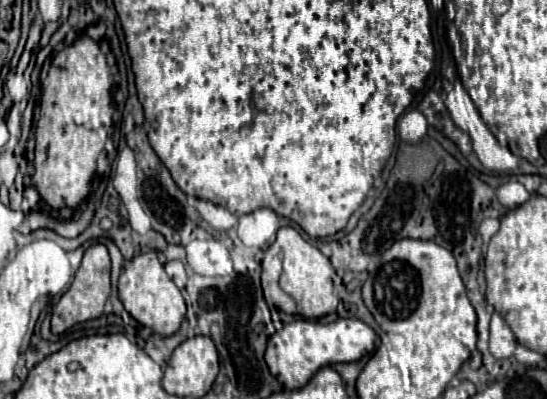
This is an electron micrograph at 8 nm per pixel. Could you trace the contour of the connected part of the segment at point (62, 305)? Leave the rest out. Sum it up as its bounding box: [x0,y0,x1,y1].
[51,243,111,333]

